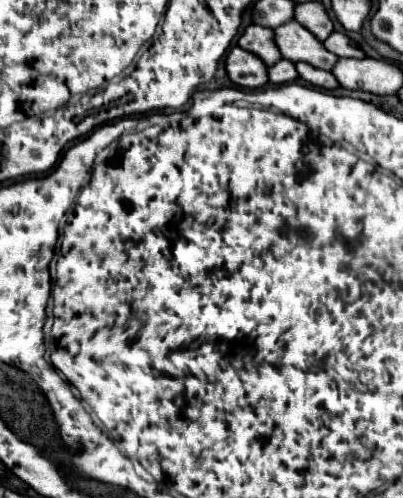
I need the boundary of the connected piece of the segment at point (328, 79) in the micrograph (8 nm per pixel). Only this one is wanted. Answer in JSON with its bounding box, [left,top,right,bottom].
[296,62,340,90]

